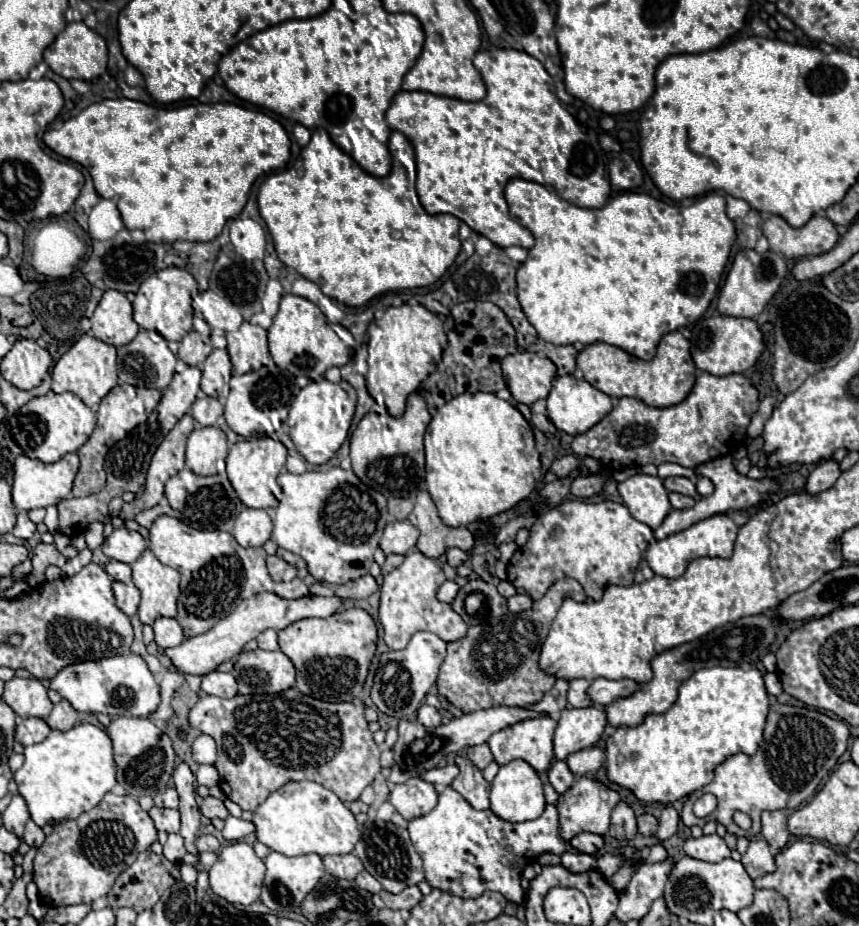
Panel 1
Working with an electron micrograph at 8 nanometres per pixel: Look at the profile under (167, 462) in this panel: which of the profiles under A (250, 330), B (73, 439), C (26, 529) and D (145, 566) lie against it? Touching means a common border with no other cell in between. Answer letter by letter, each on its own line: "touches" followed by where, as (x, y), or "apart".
A: apart
B: apart
C: apart
D: apart

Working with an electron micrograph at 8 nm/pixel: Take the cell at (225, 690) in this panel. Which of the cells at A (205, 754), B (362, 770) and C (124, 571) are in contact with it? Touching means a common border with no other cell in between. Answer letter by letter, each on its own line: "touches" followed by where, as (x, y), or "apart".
A: apart
B: touches (222, 697)
C: apart

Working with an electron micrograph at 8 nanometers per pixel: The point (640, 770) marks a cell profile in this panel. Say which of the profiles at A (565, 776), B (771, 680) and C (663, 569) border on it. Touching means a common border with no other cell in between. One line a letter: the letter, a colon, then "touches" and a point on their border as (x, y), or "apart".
A: apart
B: touches (764, 686)
C: apart

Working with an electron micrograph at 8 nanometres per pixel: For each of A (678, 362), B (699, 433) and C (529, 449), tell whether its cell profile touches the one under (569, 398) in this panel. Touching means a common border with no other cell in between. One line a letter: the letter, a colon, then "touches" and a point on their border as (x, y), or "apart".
A: touches (596, 388)
B: touches (597, 422)
C: apart

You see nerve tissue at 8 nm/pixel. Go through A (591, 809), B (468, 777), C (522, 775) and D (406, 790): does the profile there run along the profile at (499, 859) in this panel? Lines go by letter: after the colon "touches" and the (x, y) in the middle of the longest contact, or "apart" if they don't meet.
A: touches (559, 825)
B: touches (466, 800)
C: touches (516, 822)
D: touches (431, 810)

